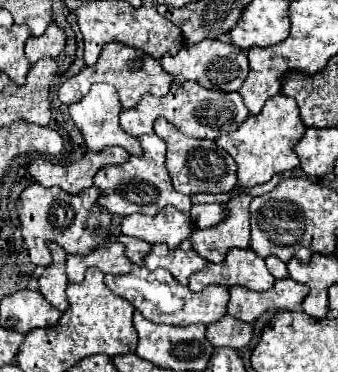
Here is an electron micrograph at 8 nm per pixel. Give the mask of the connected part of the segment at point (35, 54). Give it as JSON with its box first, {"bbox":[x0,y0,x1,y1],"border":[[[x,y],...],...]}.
{"bbox":[26,23,66,65],"border":[[[50,23],[50,27],[46,29],[44,35],[40,37],[30,37],[26,41],[26,57],[28,61],[34,65],[38,59],[42,57],[52,57],[56,59],[62,51],[64,51],[64,45],[66,45],[66,35],[58,29],[58,25]]]}

